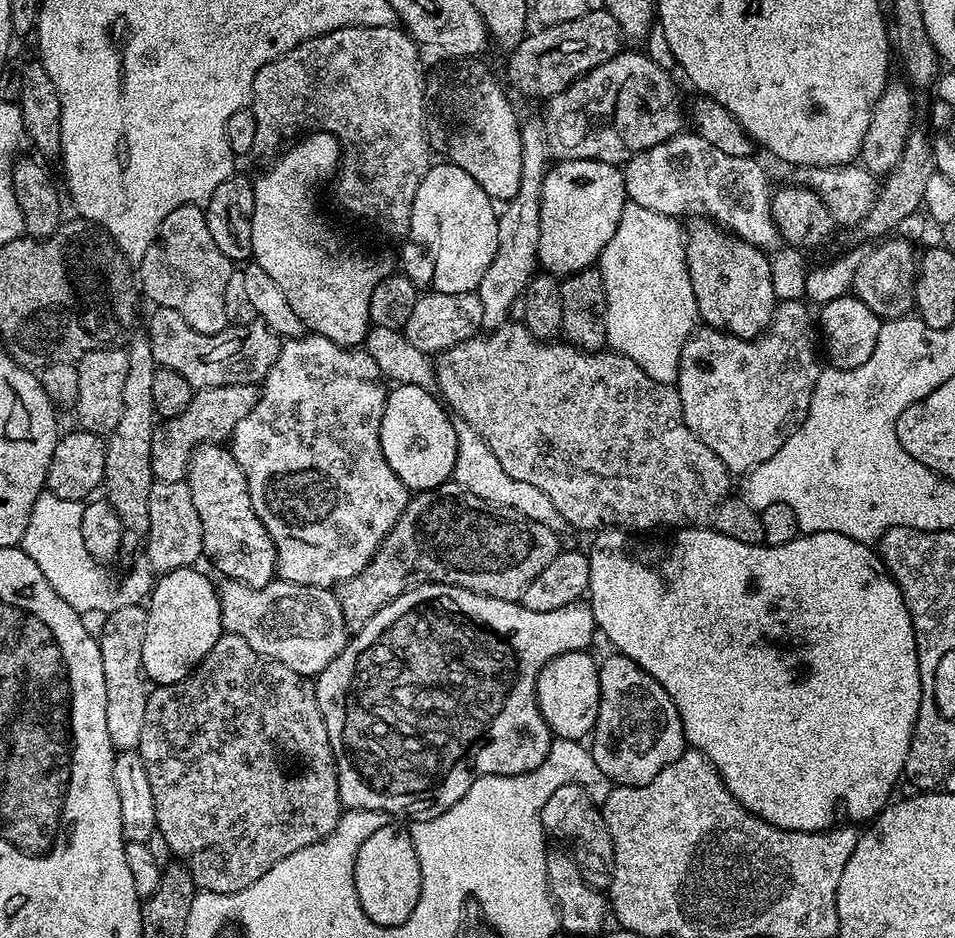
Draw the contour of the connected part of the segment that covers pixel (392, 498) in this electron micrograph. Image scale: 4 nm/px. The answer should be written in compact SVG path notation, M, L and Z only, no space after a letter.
M305 334L285 339L281 343L278 358L259 385L259 389L260 397L254 410L250 410L250 414L246 414L242 422L238 422L230 441L230 450L238 466L242 466L242 474L246 474L246 486L250 490L250 502L254 506L254 514L260 519L262 526L266 526L276 547L276 570L279 579L289 580L302 586L335 589L344 581L357 576L370 562L370 558L374 558L374 554L380 549L380 544L390 534L390 530L394 530L398 518L402 518L410 499L410 490L404 485L402 478L398 478L398 474L390 470L390 462L386 462L382 454L380 441L382 410L386 410L389 385L386 383L382 370L378 370L378 362L370 358L367 350L361 350L359 347L343 348L330 342L330 338Z

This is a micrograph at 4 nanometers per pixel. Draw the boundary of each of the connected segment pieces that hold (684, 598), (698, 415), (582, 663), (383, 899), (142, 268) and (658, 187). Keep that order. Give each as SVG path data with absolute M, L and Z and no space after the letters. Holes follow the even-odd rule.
M605 526L595 533L596 541L592 544L592 552L588 556L590 562L590 582L586 593L587 599L592 606L594 614L594 622L597 629L605 636L610 643L613 644L615 651L621 656L629 656L634 662L638 662L638 666L642 666L642 670L646 670L646 674L650 674L662 686L662 690L666 690L666 694L670 694L670 698L674 702L674 706L680 715L680 721L684 727L684 739L695 751L702 753L709 762L714 765L716 772L724 779L725 786L730 790L730 794L747 810L752 812L758 818L762 818L766 822L770 822L776 828L782 830L790 830L791 832L823 832L825 828L831 828L837 823L836 815L841 812L845 816L845 821L856 822L852 820L864 820L863 822L871 822L876 819L882 809L887 808L890 801L893 799L892 791L896 788L896 779L901 779L904 763L908 757L910 750L910 742L912 741L912 731L916 725L918 718L918 710L920 709L920 688L921 680L919 676L919 662L916 657L916 635L914 634L914 626L910 614L906 610L906 602L900 593L900 587L889 574L887 566L883 560L869 545L864 544L861 540L854 538L846 538L846 534L838 534L837 532L810 532L801 534L795 540L786 542L782 546L765 546L761 544L746 544L744 542L735 541L734 538L728 537L724 533L716 531L711 526L693 526L691 528L682 528L675 533L676 536L672 540L672 545L668 548L668 553L661 558L660 564L647 564L646 561L651 558L652 552L648 548L636 548L632 552L632 540L628 536L629 533L620 526Z
M791 298L781 299L776 306L776 315L774 322L768 327L768 331L756 337L755 340L743 340L741 336L729 336L722 332L717 332L715 328L707 326L701 327L692 333L692 336L686 342L686 346L682 348L682 358L680 359L680 369L676 375L675 387L680 389L680 401L682 402L682 414L686 426L690 426L690 430L698 439L704 443L710 450L714 450L714 454L718 454L718 458L722 458L722 462L727 466L729 473L747 474L753 468L757 468L762 462L766 462L770 458L774 458L774 454L778 454L778 450L782 450L782 446L797 430L800 424L806 418L806 414L810 410L810 398L812 391L816 385L816 379L822 367L821 361L816 361L816 346L818 350L818 328L814 323L814 316L808 313L805 301L794 300Z
M587 651L567 652L555 656L538 674L536 705L553 737L562 740L583 741L591 737L598 718L600 701L600 669Z
M366 820L366 838L358 844L360 848L358 854L354 854L356 902L358 902L358 908L366 908L370 918L374 918L376 922L384 918L390 918L394 922L404 920L418 896L418 857L406 850L405 845L403 848L402 845L396 844L396 836L398 836L398 826L376 828L368 836L368 820ZM376 916L382 916L382 918L376 918Z
M187 204L166 214L162 226L156 231L156 241L139 262L138 284L156 308L169 308L182 314L197 336L219 336L225 331L223 328L229 327L224 301L227 279L233 271L233 261L218 250L210 235L204 208Z
M681 131L679 136L671 136L666 142L654 146L650 150L633 156L622 168L624 185L628 200L638 206L646 206L646 210L654 210L662 216L684 218L691 208L701 208L709 221L715 222L731 235L753 244L761 250L769 250L781 243L780 231L774 226L772 217L773 185L768 185L768 176L756 158L734 158L734 154L726 154L717 150L706 138Z

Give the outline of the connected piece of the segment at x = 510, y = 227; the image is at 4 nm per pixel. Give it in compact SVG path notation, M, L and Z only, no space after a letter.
M539 115L525 119L520 126L522 138L522 183L518 194L510 198L498 212L498 250L490 270L482 278L478 295L482 302L482 322L484 328L499 328L509 319L508 311L517 307L529 280L538 268L538 246L540 245L540 203L542 184L550 167L550 153L546 126Z

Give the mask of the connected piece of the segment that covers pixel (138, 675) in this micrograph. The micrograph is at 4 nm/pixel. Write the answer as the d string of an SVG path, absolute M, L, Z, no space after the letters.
M143 603L127 604L107 613L103 620L98 639L102 674L106 674L106 730L110 730L113 748L136 750L142 738L142 722L146 718L146 702L150 691L142 666L142 642L146 642L148 609Z

